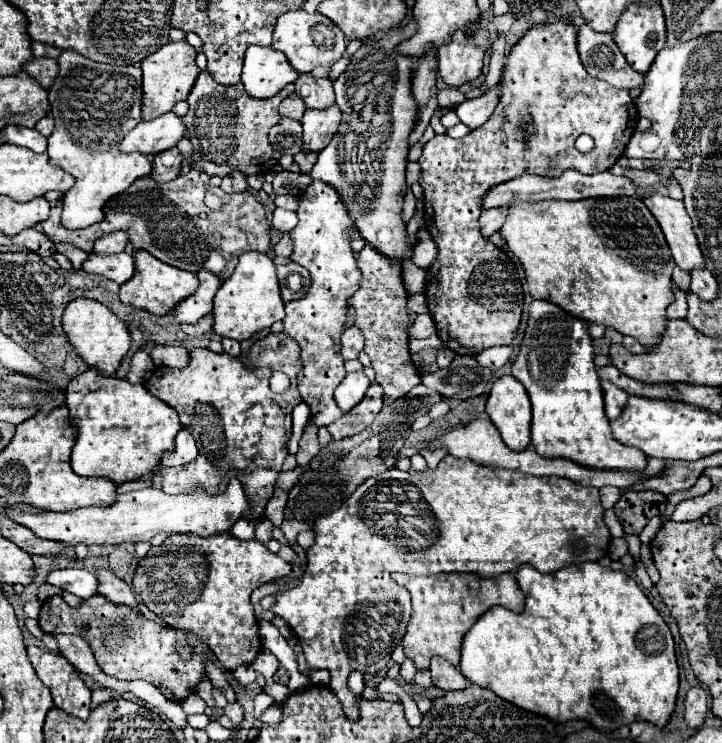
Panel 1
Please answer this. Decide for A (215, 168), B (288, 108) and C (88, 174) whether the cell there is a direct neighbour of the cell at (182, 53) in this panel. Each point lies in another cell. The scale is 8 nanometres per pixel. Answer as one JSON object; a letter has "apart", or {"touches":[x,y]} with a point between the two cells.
{"A":{"touches":[193,85]},"B":"apart","C":{"touches":[141,91]}}

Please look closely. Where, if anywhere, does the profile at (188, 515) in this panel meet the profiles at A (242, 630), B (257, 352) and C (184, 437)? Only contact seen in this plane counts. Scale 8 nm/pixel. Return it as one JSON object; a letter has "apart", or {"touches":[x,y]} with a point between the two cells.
{"A":{"touches":[197,534]},"B":{"touches":[218,492]},"C":"apart"}

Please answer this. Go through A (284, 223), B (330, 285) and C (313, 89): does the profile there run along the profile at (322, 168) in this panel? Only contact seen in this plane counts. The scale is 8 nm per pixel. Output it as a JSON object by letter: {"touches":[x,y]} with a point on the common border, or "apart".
{"A":"apart","B":{"touches":[340,197]},"C":{"touches":[334,92]}}

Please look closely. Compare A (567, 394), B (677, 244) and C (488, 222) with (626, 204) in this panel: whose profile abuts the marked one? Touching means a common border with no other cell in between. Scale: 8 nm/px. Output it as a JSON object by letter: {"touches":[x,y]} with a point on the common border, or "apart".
{"A":{"touches":[563,309]},"B":{"touches":[661,230]},"C":{"touches":[504,218]}}

